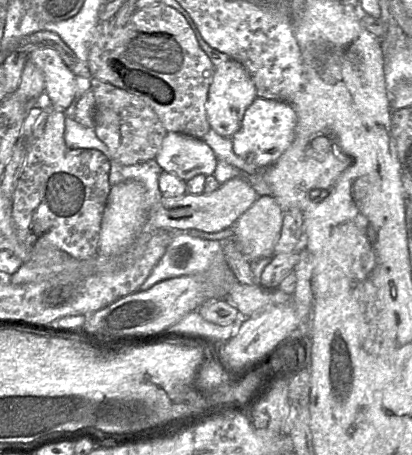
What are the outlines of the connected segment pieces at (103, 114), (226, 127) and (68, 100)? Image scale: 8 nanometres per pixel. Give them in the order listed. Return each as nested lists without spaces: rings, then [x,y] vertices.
[[[91,75],[95,96],[95,125],[97,137],[107,146],[111,159],[122,166],[154,159],[167,131],[155,112],[138,96]]]
[[[230,58],[216,67],[209,86],[205,106],[207,119],[212,130],[223,137],[231,139],[239,130],[246,109],[256,96],[253,79],[241,63]]]
[[[50,47],[31,48],[27,59],[33,62],[45,78],[44,94],[49,105],[64,111],[78,100],[77,76],[61,59],[59,53]]]

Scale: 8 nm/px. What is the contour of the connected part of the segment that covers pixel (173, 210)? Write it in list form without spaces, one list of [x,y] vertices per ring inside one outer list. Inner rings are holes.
[[[235,177],[220,185],[212,193],[163,197],[148,210],[147,227],[162,230],[195,228],[208,232],[220,232],[233,226],[236,220],[256,201],[258,193],[242,177]]]

